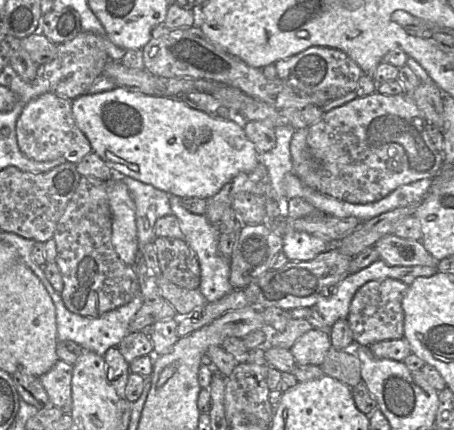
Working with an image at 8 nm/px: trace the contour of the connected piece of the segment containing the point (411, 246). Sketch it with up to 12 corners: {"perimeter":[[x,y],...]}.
{"perimeter":[[387,234],[374,246],[390,266],[434,266],[421,241]]}

